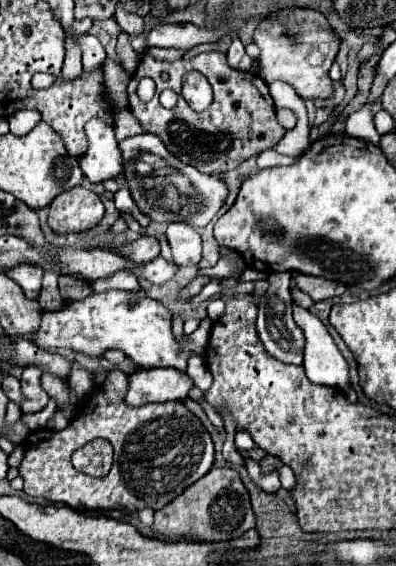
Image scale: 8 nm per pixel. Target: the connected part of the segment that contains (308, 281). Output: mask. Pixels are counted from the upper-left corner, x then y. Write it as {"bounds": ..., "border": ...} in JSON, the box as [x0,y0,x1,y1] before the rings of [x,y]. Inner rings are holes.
{"bounds":[294,273,344,301],"border":[[[294,273],[298,287],[308,293],[314,301],[324,301],[328,297],[336,297],[344,293],[344,285],[330,281],[330,279],[320,279],[320,277],[312,277],[312,275],[304,275],[304,273]]]}

